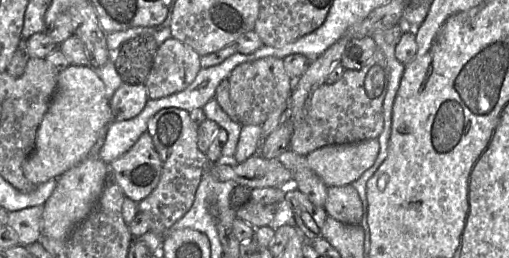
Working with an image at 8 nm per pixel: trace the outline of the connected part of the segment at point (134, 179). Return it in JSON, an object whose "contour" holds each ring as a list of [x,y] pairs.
{"contour":[[[146,131],[123,155],[110,163],[113,176],[124,195],[135,202],[146,198],[160,179],[162,161]]]}

